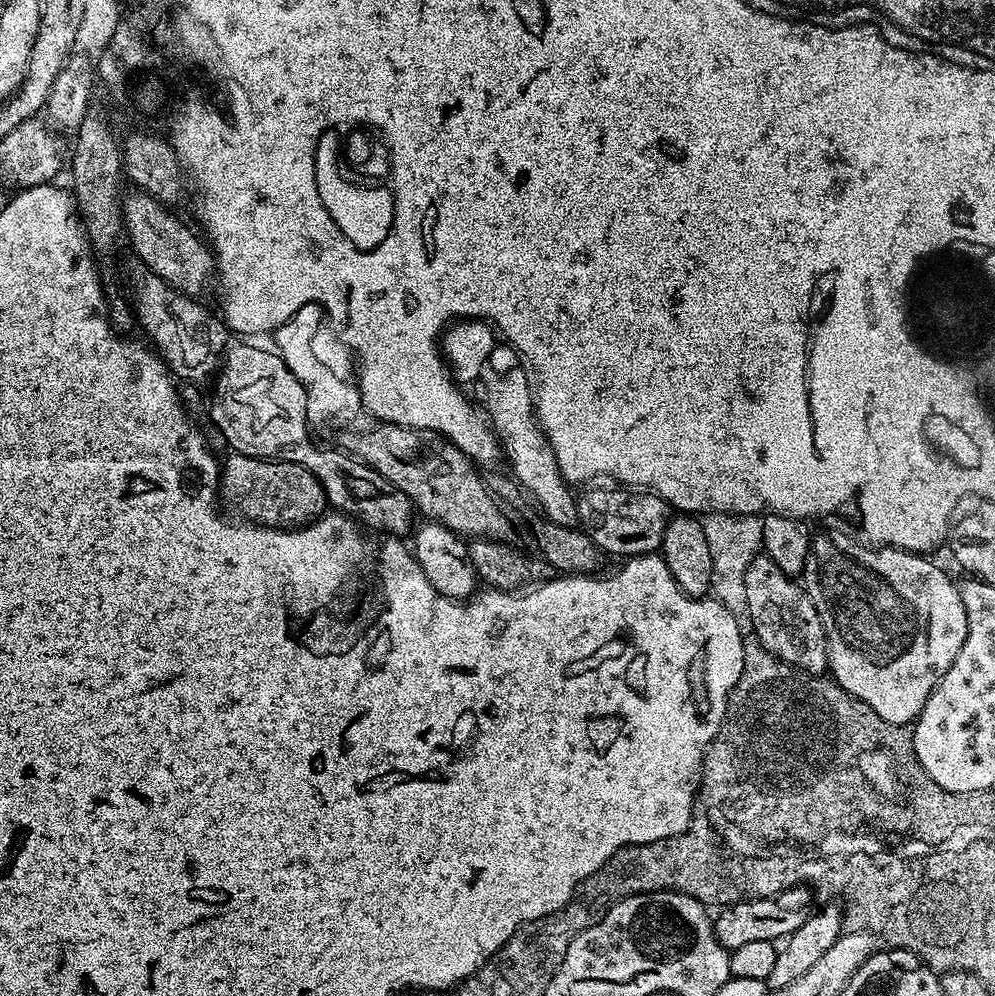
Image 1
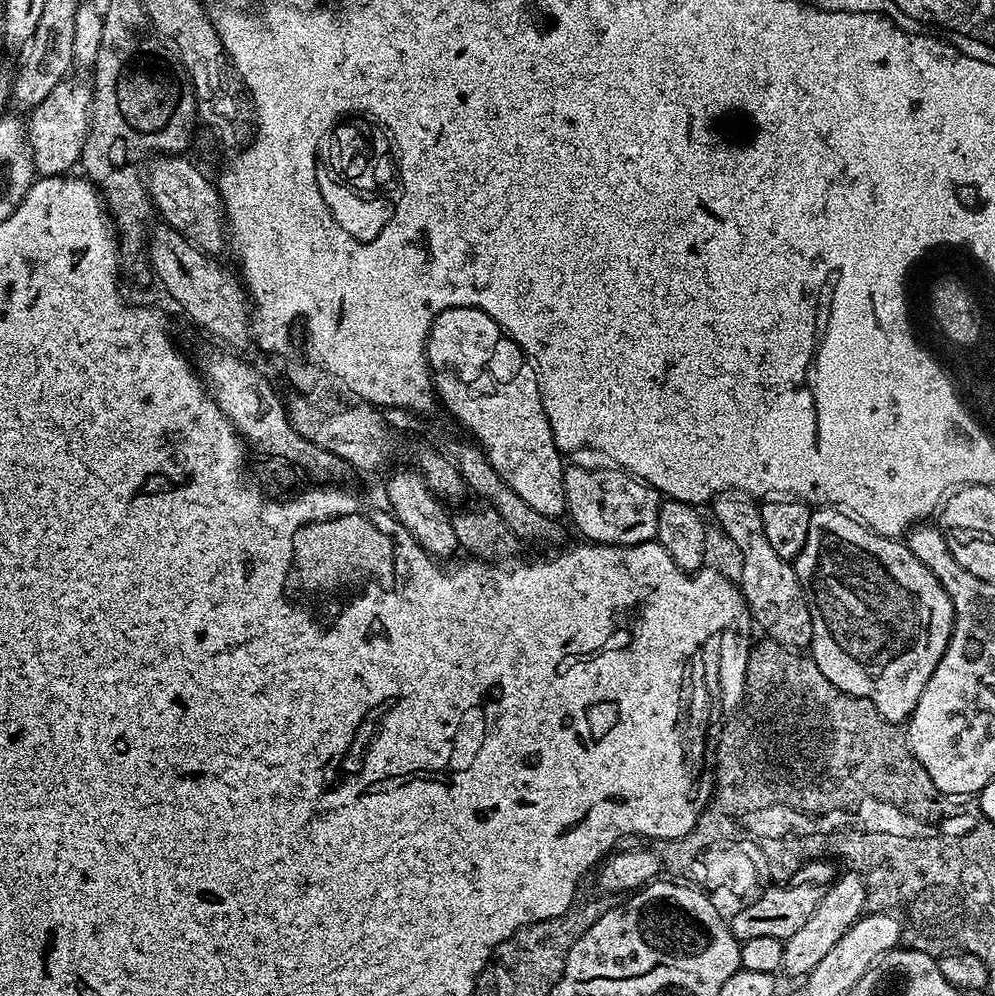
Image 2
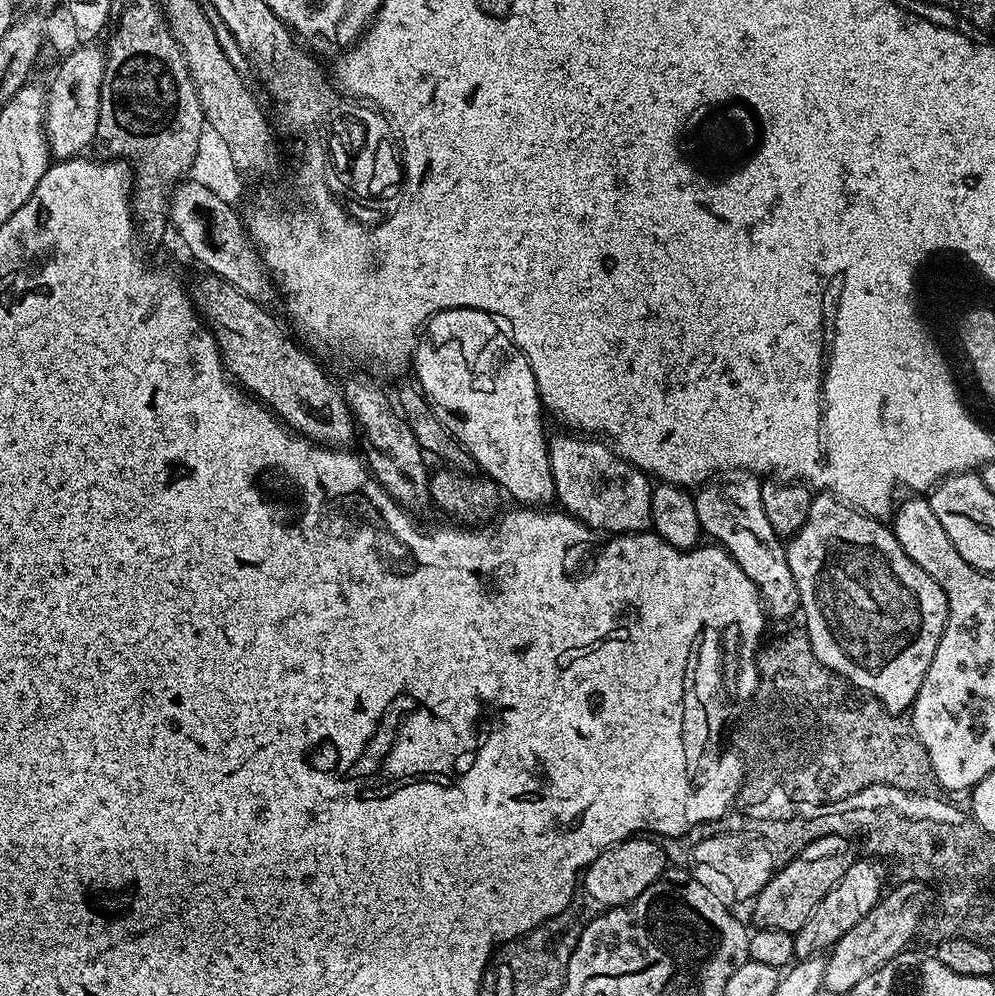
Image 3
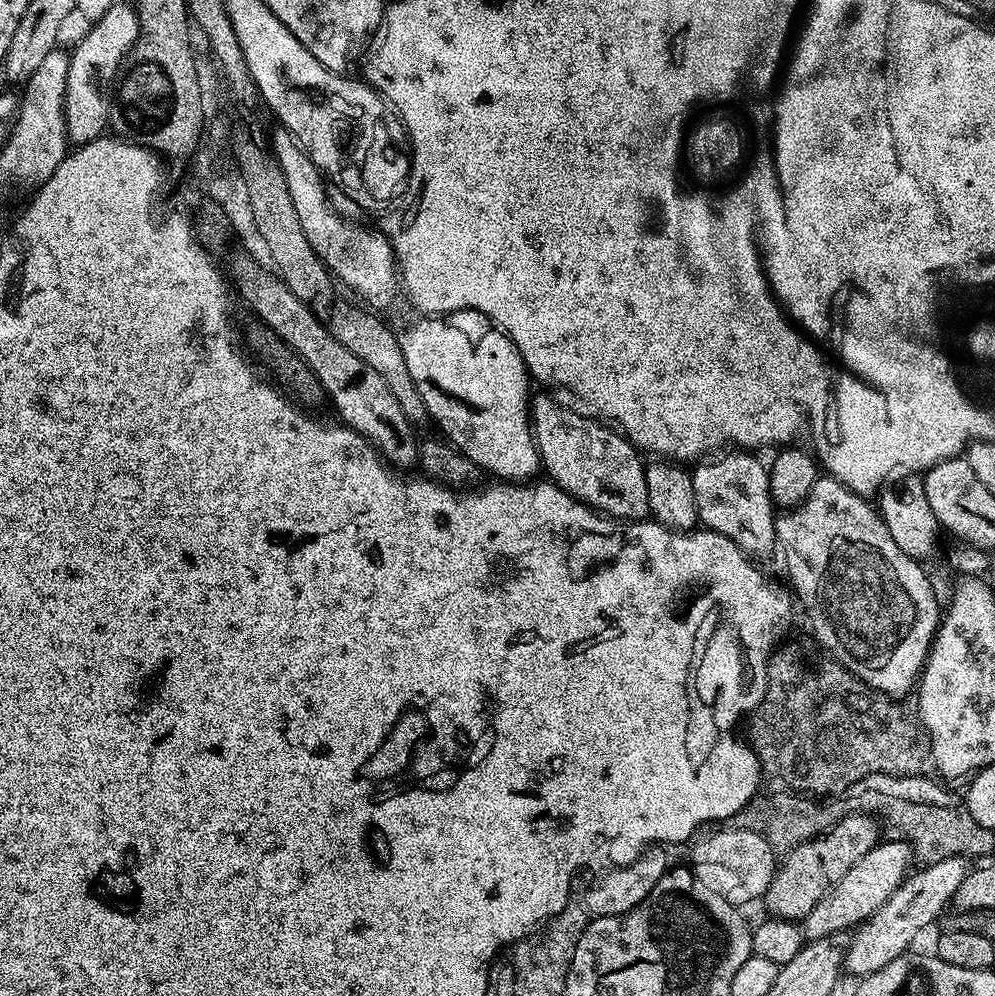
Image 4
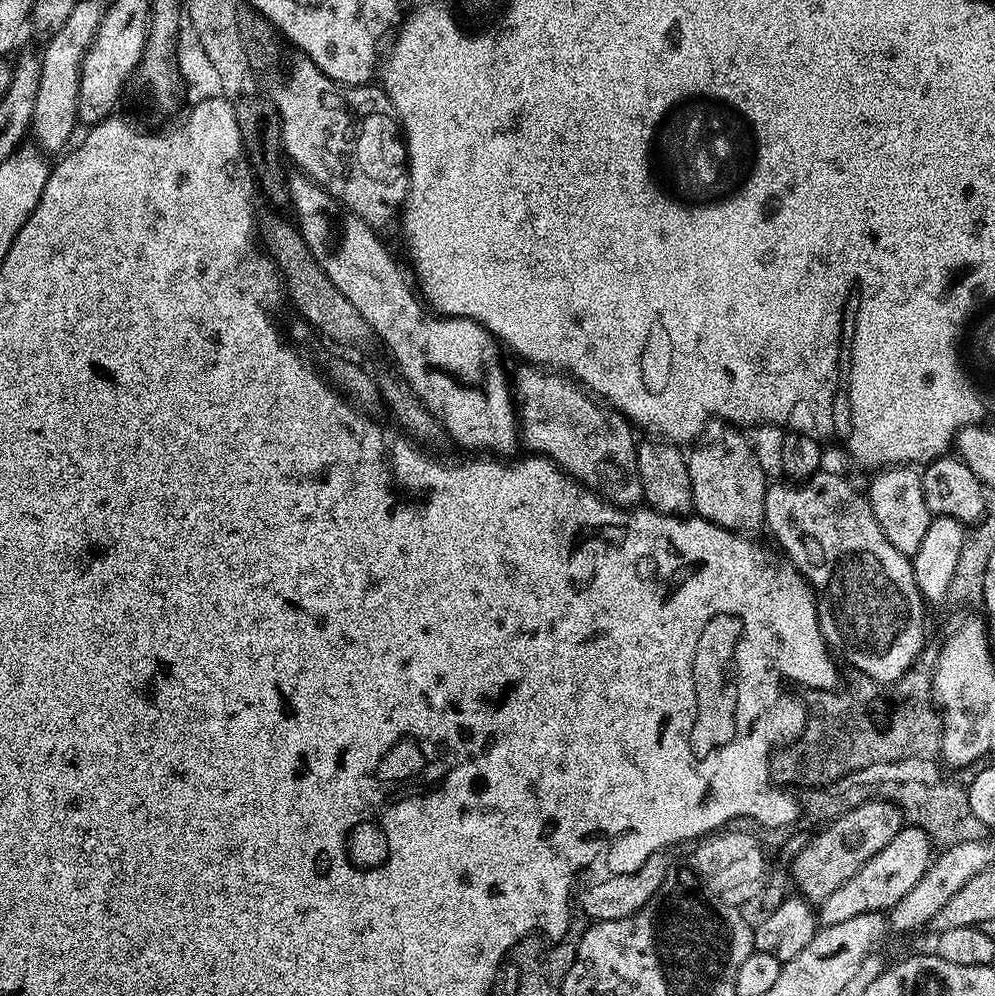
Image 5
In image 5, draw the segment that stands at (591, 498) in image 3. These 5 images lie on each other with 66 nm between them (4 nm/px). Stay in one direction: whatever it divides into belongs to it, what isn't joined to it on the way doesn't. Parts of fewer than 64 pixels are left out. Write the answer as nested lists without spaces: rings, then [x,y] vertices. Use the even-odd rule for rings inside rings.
[[[527,362],[519,365],[516,377],[510,380],[511,395],[514,397],[515,414],[518,421],[519,439],[529,453],[546,456],[558,464],[567,476],[573,476],[580,484],[586,485],[592,492],[597,492],[603,500],[617,504],[619,508],[639,505],[644,499],[642,482],[638,478],[636,461],[637,433],[628,417],[623,416],[607,404],[597,403],[595,399],[571,376],[549,370]]]

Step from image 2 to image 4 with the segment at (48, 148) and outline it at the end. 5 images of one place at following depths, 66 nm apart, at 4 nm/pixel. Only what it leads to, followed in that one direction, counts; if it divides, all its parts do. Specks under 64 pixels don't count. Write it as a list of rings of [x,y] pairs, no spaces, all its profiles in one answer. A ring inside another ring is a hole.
[[[114,2],[100,18],[89,27],[86,38],[71,49],[66,74],[64,95],[64,121],[68,139],[73,145],[88,144],[105,135],[109,127],[110,97],[114,81],[123,65],[124,57],[134,46],[140,33],[140,23],[131,3]]]

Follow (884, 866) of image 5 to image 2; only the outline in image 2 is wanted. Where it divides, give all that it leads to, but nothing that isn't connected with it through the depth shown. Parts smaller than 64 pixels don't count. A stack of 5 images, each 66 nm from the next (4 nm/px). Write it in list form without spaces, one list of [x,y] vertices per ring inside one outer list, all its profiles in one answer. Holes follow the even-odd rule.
[[[851,870],[845,872],[845,876],[844,873],[840,874],[833,880],[822,902],[818,902],[818,910],[814,910],[814,914],[810,914],[807,922],[784,941],[783,975],[797,976],[797,978],[809,976],[814,966],[818,966],[818,962],[822,962],[822,958],[826,958],[826,953],[838,943],[838,938],[842,938],[842,934],[846,934],[846,930],[850,930],[850,926],[854,926],[854,922],[865,915],[866,905],[870,900],[866,881],[859,872]]]

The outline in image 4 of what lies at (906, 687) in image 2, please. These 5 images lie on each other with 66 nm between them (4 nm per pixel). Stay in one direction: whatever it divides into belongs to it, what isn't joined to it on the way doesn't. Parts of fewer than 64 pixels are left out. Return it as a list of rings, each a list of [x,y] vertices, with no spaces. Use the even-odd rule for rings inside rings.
[[[824,474],[816,479],[814,486],[810,490],[804,503],[794,509],[784,510],[776,518],[776,543],[779,555],[784,555],[784,564],[788,567],[788,576],[792,579],[790,585],[795,599],[804,607],[804,612],[808,615],[808,624],[812,627],[812,632],[816,635],[816,640],[833,656],[839,667],[848,672],[852,672],[863,683],[866,683],[876,692],[882,692],[893,698],[907,697],[908,691],[917,687],[920,673],[924,671],[924,663],[928,661],[928,651],[932,648],[932,639],[936,636],[936,630],[940,626],[942,619],[942,604],[936,601],[936,592],[932,589],[932,584],[928,581],[928,576],[924,573],[925,565],[921,561],[910,558],[898,550],[898,542],[890,538],[890,530],[886,530],[886,522],[881,518],[879,511],[872,508],[865,497],[856,492],[851,492],[844,484],[840,484],[833,476]]]

